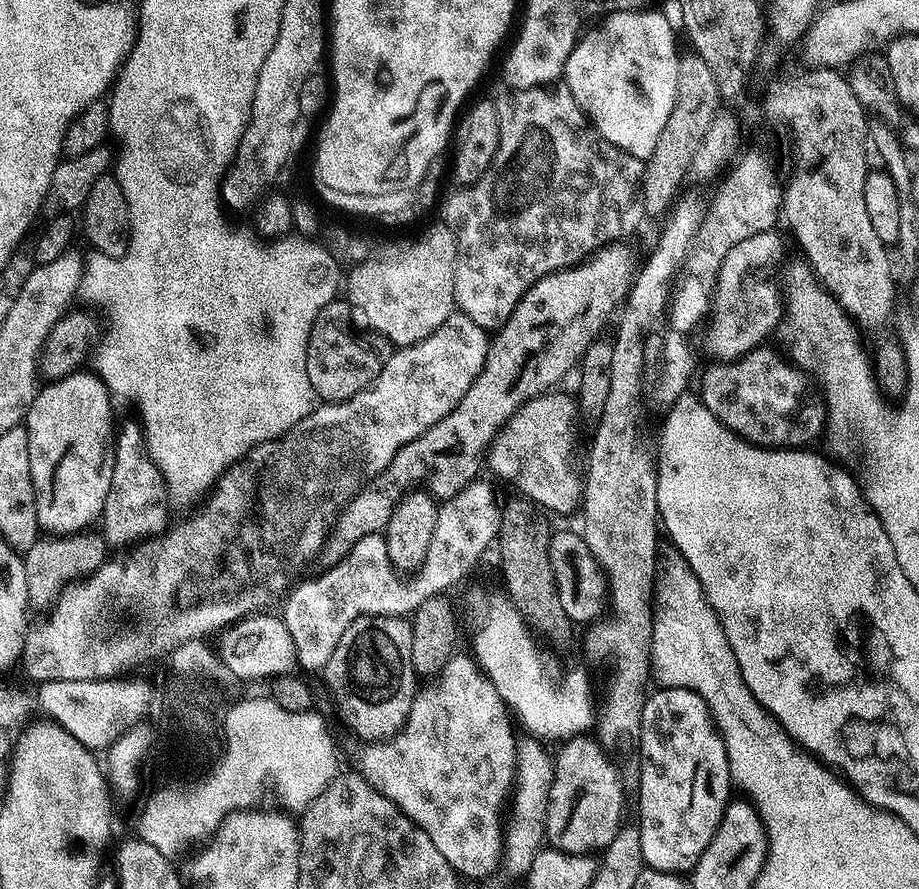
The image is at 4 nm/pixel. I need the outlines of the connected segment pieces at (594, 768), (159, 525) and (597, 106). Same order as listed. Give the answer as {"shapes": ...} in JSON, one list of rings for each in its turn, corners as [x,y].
{"shapes":[[[[573,734],[567,737],[559,745],[559,748],[560,753],[555,753],[554,756],[550,798],[548,799],[548,809],[544,819],[547,843],[553,848],[579,856],[595,853],[595,848],[603,850],[622,828],[620,811],[624,808],[626,790],[620,783],[620,776],[615,763],[593,737],[591,740],[588,736]]],[[[132,422],[124,429],[119,429],[116,432],[114,474],[110,478],[110,494],[106,494],[102,517],[104,539],[113,549],[127,549],[164,535],[170,524],[168,504],[170,505],[168,487],[164,485],[158,466],[148,456],[140,426]]],[[[612,12],[597,28],[590,28],[576,41],[564,67],[563,83],[568,85],[574,102],[578,102],[598,135],[646,162],[654,154],[658,134],[662,134],[662,126],[666,126],[676,101],[681,53],[676,52],[672,24],[660,12]]]]}

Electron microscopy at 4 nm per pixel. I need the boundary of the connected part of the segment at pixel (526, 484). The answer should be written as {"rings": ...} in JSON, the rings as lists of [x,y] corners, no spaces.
{"rings":[[[552,390],[536,396],[522,405],[508,423],[497,432],[495,439],[486,452],[486,464],[492,467],[496,476],[513,480],[521,497],[527,498],[541,509],[552,512],[572,512],[581,507],[582,480],[572,469],[572,422],[578,418],[578,405],[571,395],[561,390]]]}

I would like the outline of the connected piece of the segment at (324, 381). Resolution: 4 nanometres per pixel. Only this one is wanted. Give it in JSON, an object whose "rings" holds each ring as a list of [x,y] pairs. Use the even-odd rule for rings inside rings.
{"rings":[[[337,298],[320,311],[308,339],[308,377],[310,386],[323,399],[348,400],[375,380],[382,367],[382,356],[371,352],[352,333],[354,309],[347,299]]]}

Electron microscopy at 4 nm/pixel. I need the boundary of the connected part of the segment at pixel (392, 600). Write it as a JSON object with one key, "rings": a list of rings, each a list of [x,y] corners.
{"rings":[[[383,535],[362,538],[342,562],[319,574],[321,576],[302,581],[287,593],[288,601],[282,613],[282,621],[296,647],[300,668],[323,670],[326,662],[330,662],[330,654],[334,654],[334,646],[338,646],[338,638],[346,634],[346,626],[359,616],[404,616],[413,611],[413,604],[399,601],[398,572],[392,565]]]}

